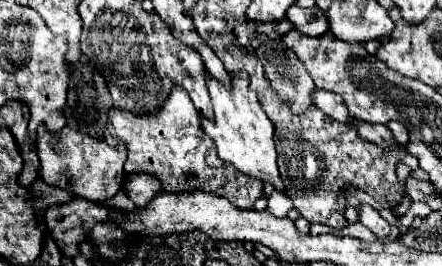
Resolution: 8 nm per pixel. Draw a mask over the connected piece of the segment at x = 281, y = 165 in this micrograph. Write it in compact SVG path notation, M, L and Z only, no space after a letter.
M276 101L264 109L274 123L274 141L278 151L278 171L284 183L284 193L294 201L294 209L310 223L328 225L336 231L348 227L344 217L346 193L350 187L360 189L376 201L398 205L404 197L404 187L396 177L396 163L404 161L412 169L418 169L418 159L410 153L384 153L378 145L368 143L358 131L344 123L338 123L324 115L318 107L294 117L288 105Z

